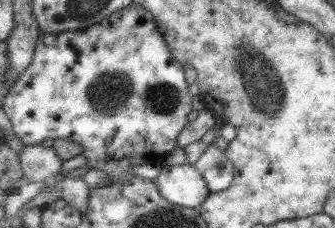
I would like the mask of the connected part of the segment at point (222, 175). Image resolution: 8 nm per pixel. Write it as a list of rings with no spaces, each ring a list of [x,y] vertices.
[[[215,138],[207,144],[204,152],[193,164],[206,183],[210,194],[220,193],[221,190],[229,187],[233,177],[233,166],[230,159],[214,143]]]

